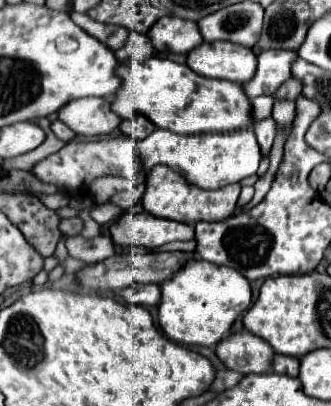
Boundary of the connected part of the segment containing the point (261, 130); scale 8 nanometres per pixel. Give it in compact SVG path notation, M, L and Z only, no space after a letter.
M264 118L264 120L258 120L254 124L254 134L258 138L258 144L262 148L262 154L266 156L272 148L272 142L276 138L276 122L274 118Z

